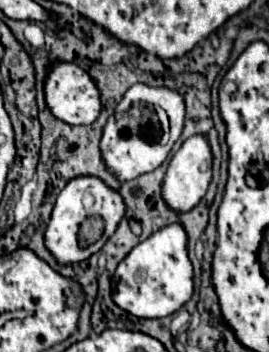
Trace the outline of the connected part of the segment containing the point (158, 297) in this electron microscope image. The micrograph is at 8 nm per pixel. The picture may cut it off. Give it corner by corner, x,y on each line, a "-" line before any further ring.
166,226
140,242
118,264
112,276
112,300
130,314
142,314
142,318
170,316
182,308
194,288
192,264
186,252
186,234
182,226

